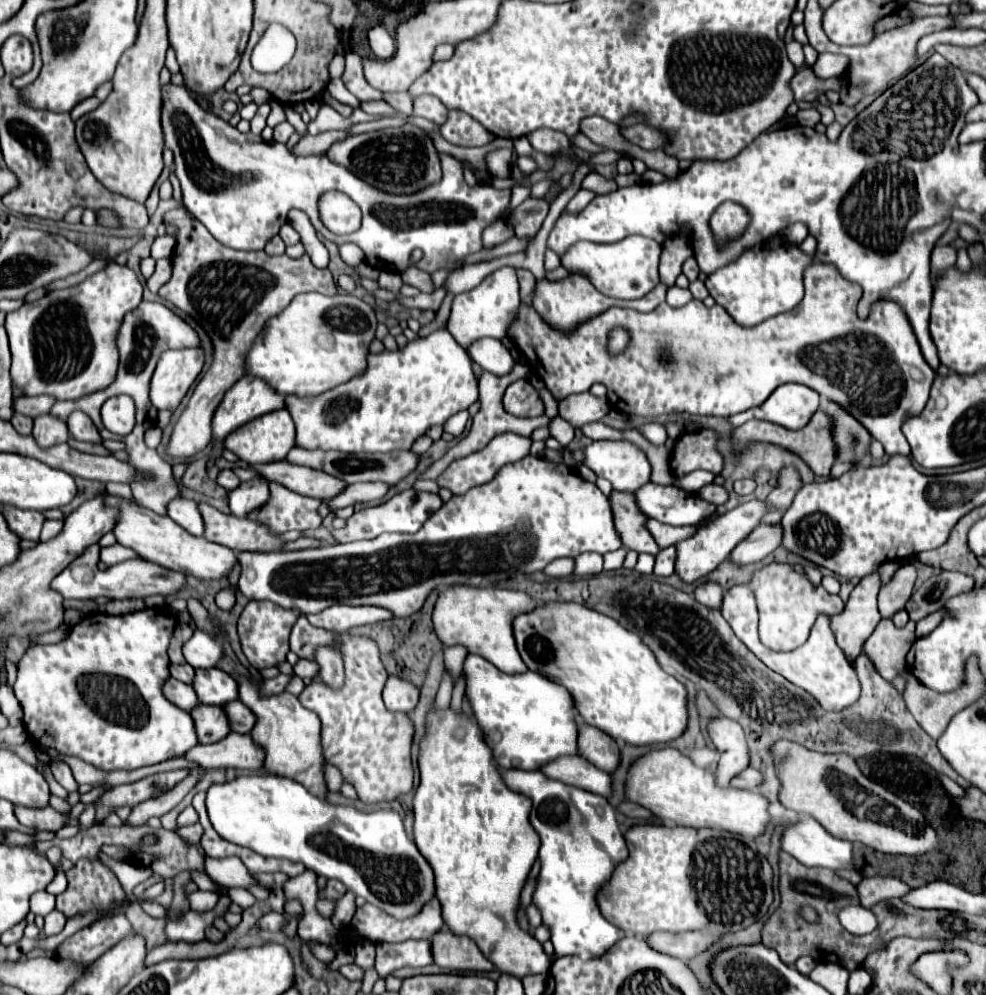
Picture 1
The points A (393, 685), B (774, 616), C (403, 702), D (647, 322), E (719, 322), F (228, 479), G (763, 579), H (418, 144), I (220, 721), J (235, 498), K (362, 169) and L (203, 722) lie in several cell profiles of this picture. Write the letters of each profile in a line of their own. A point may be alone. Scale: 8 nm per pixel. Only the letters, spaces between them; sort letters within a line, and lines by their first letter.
A C
B G
D E
F
H K
I L
J

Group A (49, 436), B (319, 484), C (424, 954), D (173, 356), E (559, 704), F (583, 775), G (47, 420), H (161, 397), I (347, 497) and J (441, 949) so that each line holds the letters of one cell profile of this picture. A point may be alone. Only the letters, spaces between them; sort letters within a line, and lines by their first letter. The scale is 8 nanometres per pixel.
A G
B
C
D H
E
F
I
J

